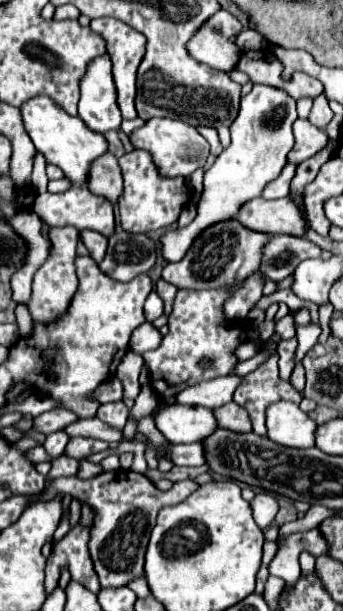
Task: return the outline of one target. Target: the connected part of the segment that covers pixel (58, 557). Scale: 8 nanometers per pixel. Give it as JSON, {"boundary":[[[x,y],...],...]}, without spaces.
{"boundary":[[[78,523],[60,541],[54,543],[52,553],[48,557],[48,565],[46,565],[46,583],[44,583],[46,595],[50,595],[54,587],[58,587],[62,569],[70,571],[72,581],[82,583],[86,589],[98,595],[102,587],[98,583],[98,575],[90,559],[88,541],[90,541],[90,527],[82,527]]]}

